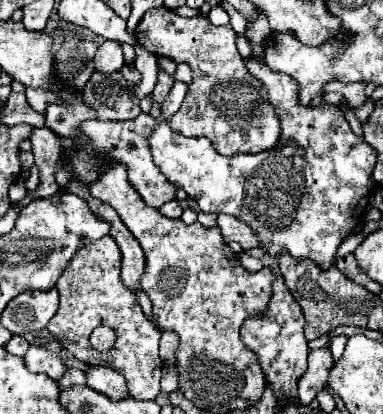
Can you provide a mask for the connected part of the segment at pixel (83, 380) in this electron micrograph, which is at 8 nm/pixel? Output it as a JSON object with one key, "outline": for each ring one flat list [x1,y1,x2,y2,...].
{"outline":[[69,369,63,379,59,381,59,387,61,389,67,389,67,387,73,387,73,385,87,385,87,375,79,369]]}

